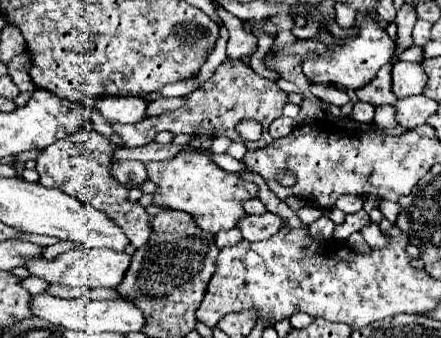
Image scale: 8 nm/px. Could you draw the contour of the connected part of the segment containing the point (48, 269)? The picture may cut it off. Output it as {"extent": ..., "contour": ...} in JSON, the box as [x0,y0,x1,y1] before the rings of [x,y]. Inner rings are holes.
{"extent":[28,249,132,289],"contour":[[[72,249],[72,251],[58,255],[52,261],[46,261],[44,257],[32,259],[28,263],[28,271],[32,275],[44,277],[48,283],[58,283],[58,285],[66,285],[66,287],[82,287],[82,289],[108,287],[108,289],[116,289],[122,283],[122,277],[126,275],[130,261],[132,261],[132,257],[128,253],[118,253],[114,249]]]}

